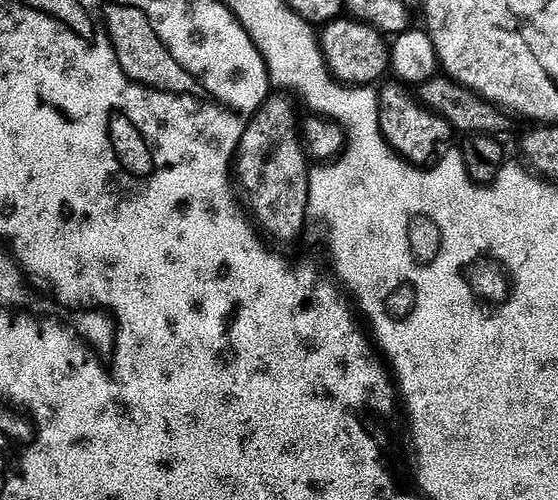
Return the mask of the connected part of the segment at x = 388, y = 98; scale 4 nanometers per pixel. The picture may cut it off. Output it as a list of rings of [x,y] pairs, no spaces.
[[[396,81],[391,82],[385,82],[378,91],[379,129],[400,158],[413,165],[431,164],[451,144],[448,142],[454,136],[454,128],[442,116],[425,107],[407,86]]]

